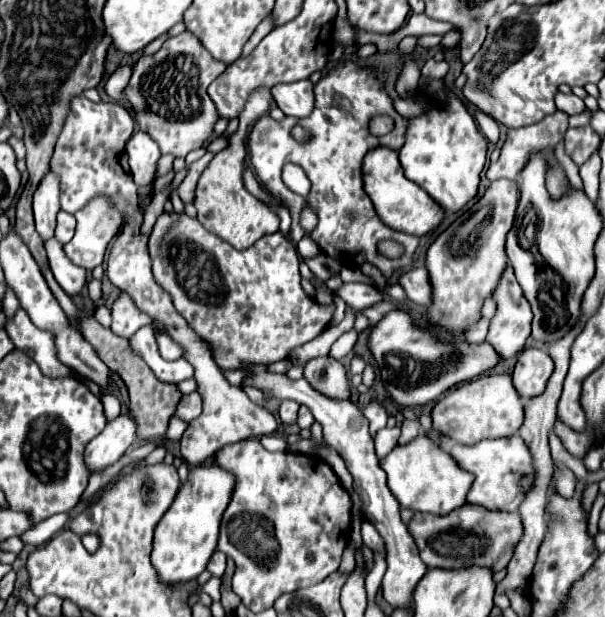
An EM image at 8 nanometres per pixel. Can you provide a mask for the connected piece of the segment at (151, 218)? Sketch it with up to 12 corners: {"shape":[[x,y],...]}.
{"shape":[[171,187],[155,193],[144,214],[141,232],[149,234],[168,200]]}

